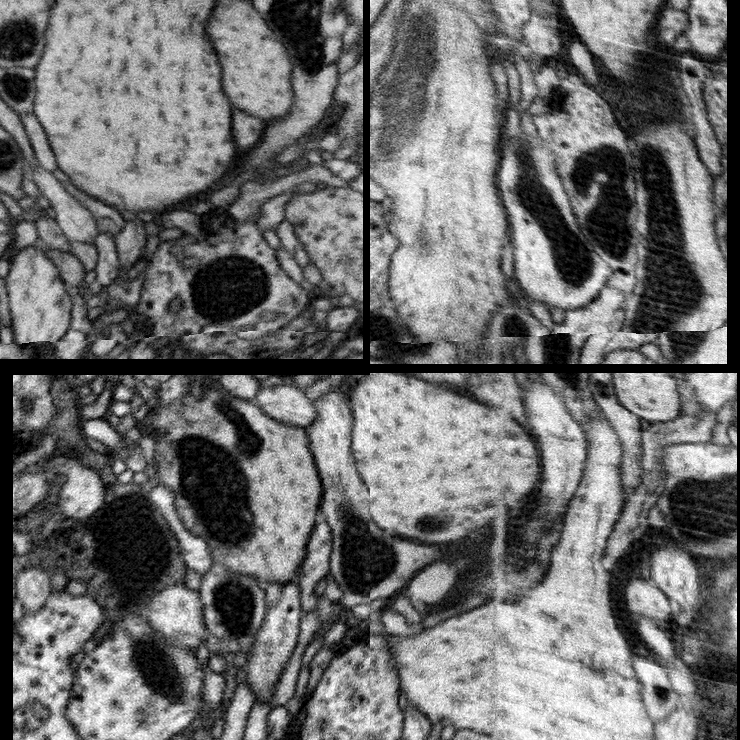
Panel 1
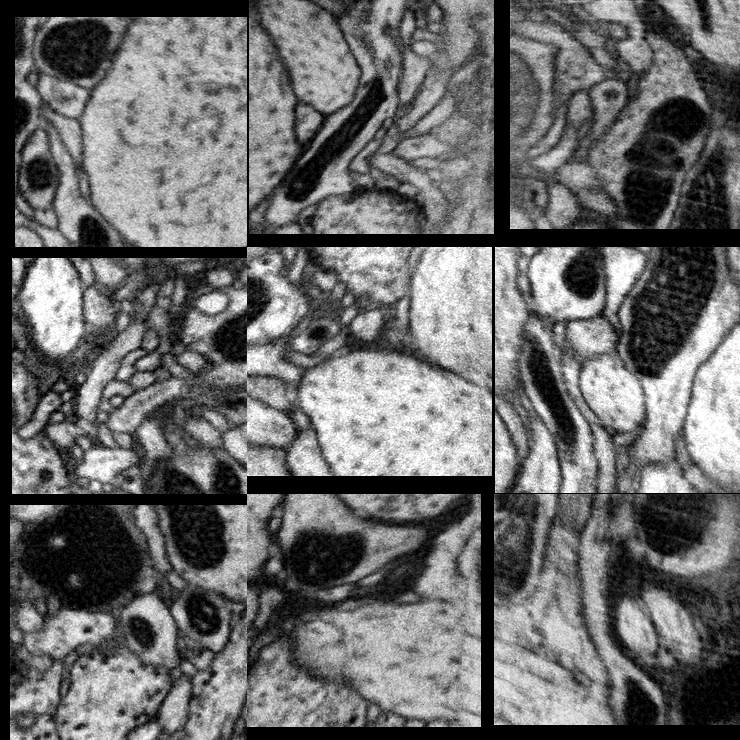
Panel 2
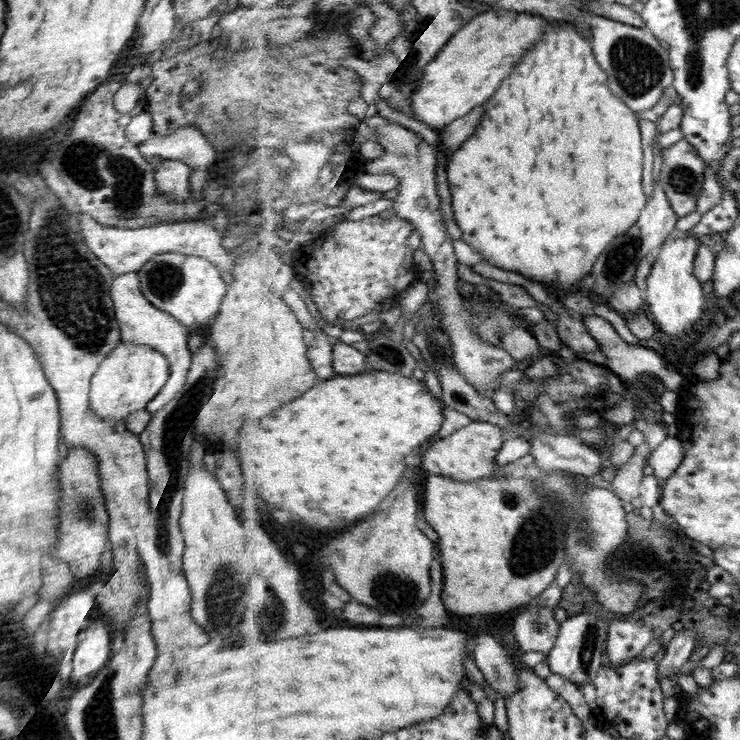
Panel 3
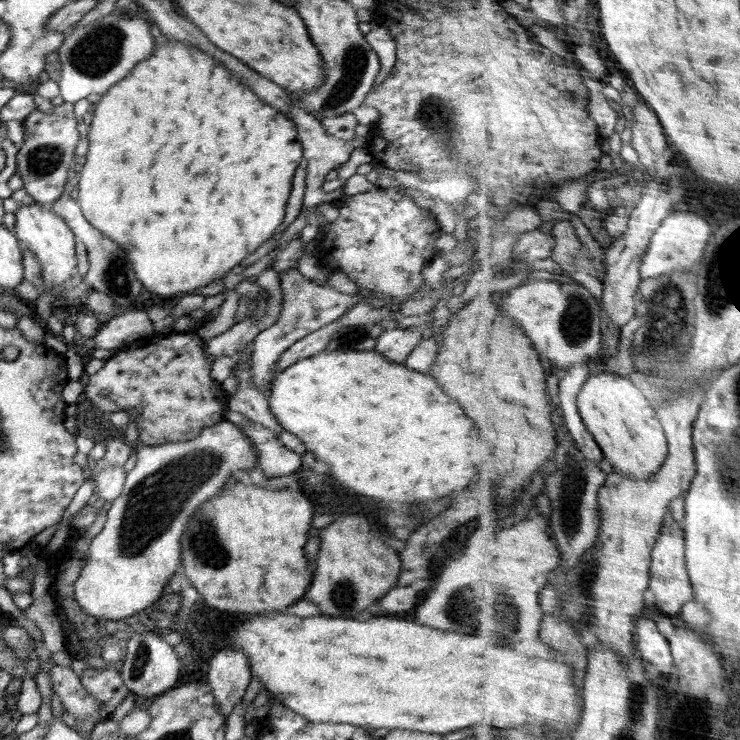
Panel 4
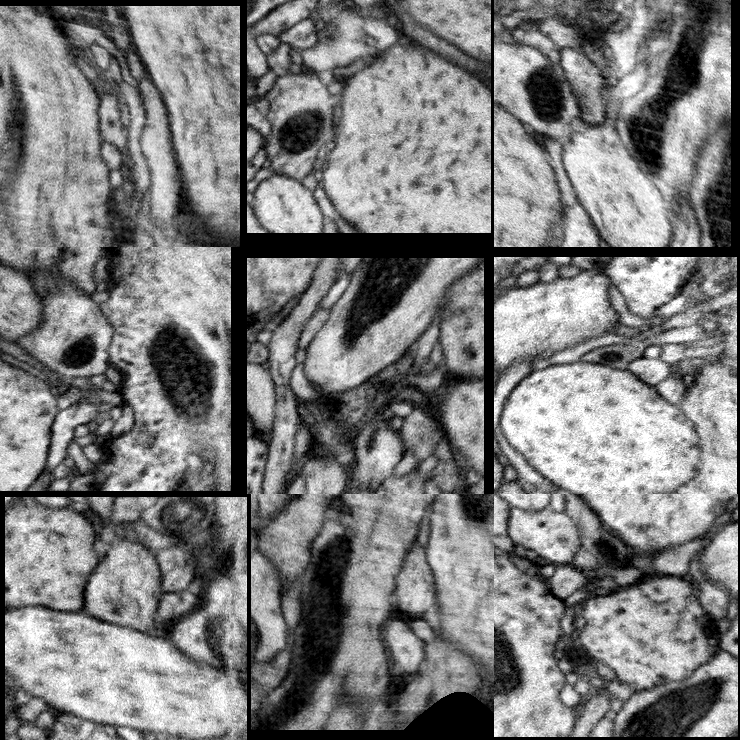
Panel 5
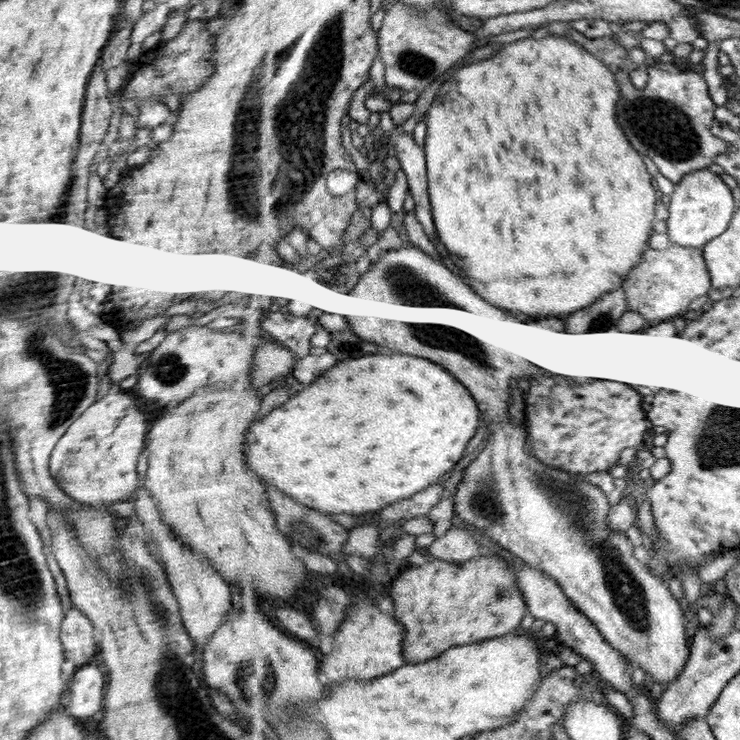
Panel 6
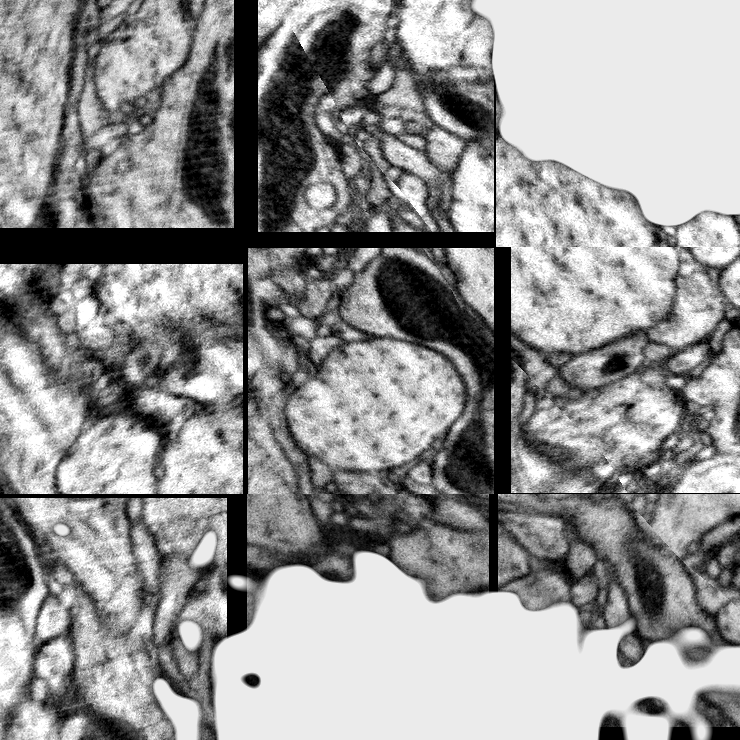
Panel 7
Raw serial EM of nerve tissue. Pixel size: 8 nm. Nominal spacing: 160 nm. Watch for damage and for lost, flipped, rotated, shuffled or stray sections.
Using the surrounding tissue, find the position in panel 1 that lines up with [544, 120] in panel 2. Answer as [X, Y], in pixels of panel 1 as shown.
[486, 135]

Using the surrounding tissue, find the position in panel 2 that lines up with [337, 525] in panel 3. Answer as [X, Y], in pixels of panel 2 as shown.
[387, 510]

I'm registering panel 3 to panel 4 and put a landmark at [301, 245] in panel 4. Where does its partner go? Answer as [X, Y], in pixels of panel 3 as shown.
[427, 262]

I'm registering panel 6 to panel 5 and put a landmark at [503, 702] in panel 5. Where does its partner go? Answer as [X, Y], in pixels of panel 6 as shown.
[722, 469]

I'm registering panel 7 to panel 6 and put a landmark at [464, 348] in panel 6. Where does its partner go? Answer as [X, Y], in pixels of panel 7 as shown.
[460, 341]

